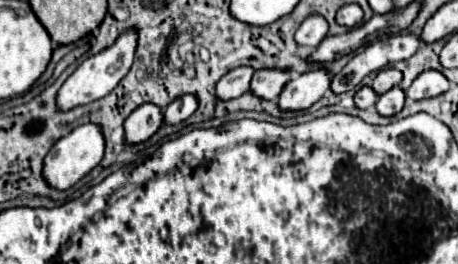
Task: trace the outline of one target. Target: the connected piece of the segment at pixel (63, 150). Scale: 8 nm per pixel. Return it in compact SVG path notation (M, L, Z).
M84 123L80 127L76 127L74 131L70 131L68 135L64 135L62 139L58 139L58 143L50 149L50 153L44 159L44 179L56 187L56 189L68 189L74 183L78 183L86 173L90 173L104 157L104 135L102 135L102 127L98 127L96 123Z

